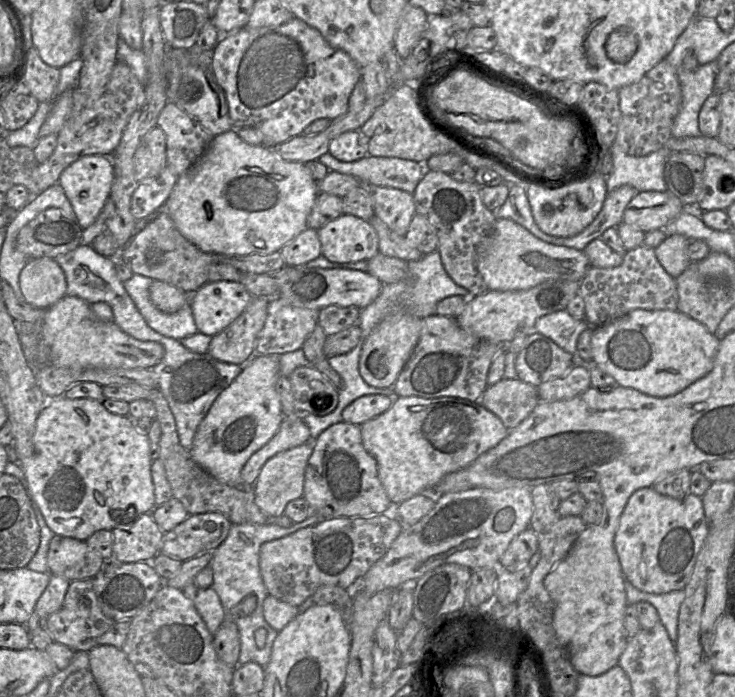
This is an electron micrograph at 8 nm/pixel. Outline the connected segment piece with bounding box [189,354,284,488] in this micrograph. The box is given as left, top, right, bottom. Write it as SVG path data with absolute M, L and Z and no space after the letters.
M255 354L241 373L215 399L199 424L189 453L193 460L221 483L243 488L240 473L250 456L262 448L278 431L284 419L276 382L280 376L279 355Z

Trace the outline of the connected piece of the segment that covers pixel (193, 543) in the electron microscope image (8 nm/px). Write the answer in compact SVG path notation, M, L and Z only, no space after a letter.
M218 512L188 515L188 517L163 536L160 553L176 558L182 562L193 557L213 552L226 539L232 523Z

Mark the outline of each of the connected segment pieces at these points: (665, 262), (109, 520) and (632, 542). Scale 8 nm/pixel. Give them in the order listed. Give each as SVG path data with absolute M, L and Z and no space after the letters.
M668 234L656 247L655 255L665 271L673 278L678 277L691 263L687 256L690 239L680 234Z
M66 396L50 398L43 410L36 419L33 434L32 456L20 462L24 473L25 486L32 502L40 509L47 526L52 530L54 535L74 538L80 541L86 541L91 535L99 530L112 531L118 524L130 523L126 519L130 515L141 515L151 513L155 508L154 485L151 476L152 460L149 453L148 436L139 432L135 422L129 416L120 416L109 412L102 403L103 400L91 398L69 399Z
M643 487L633 492L625 505L614 536L614 548L627 581L643 592L663 594L684 588L707 534L701 497L688 493L682 499L675 499L657 493L653 487Z

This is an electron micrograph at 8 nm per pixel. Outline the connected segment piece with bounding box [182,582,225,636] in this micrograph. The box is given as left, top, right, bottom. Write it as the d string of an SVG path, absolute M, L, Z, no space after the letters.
M190 582L182 591L193 602L208 631L214 636L225 620L225 610L218 594L212 587L200 588L194 582Z

